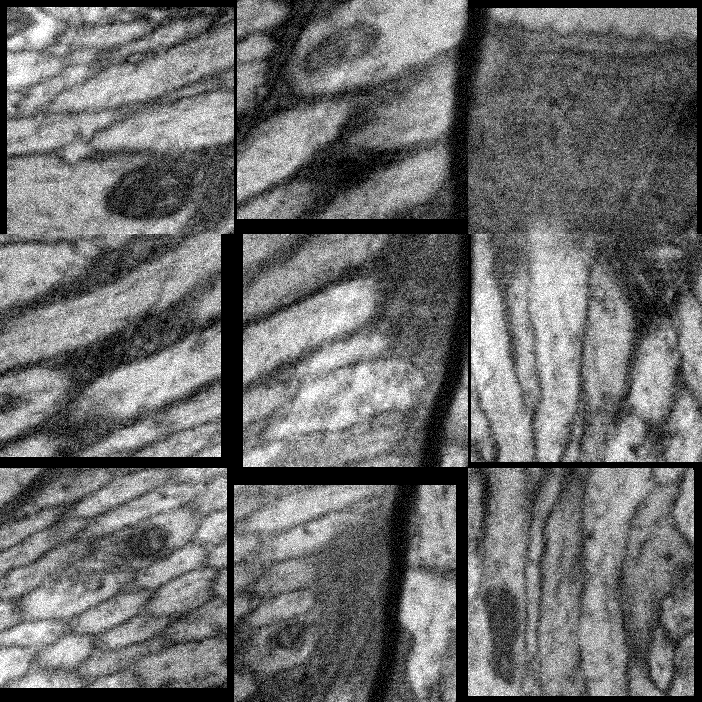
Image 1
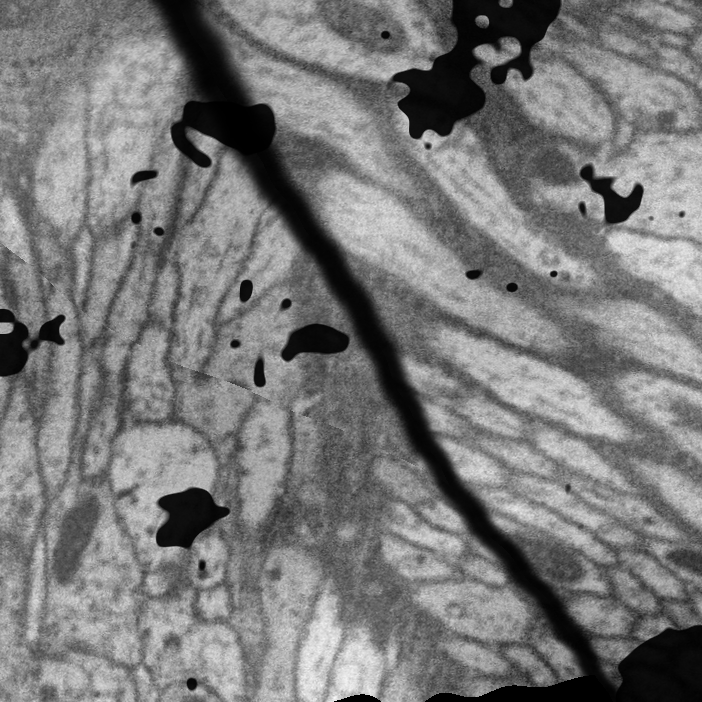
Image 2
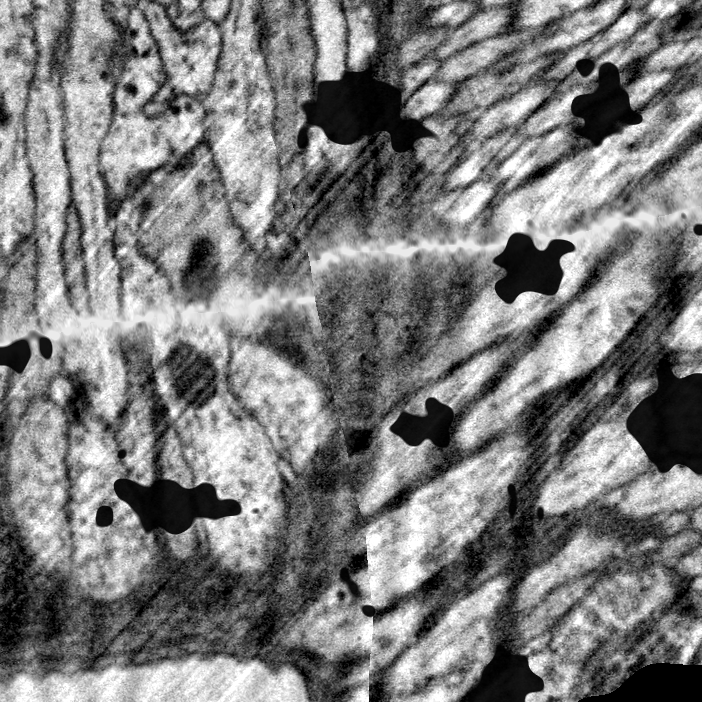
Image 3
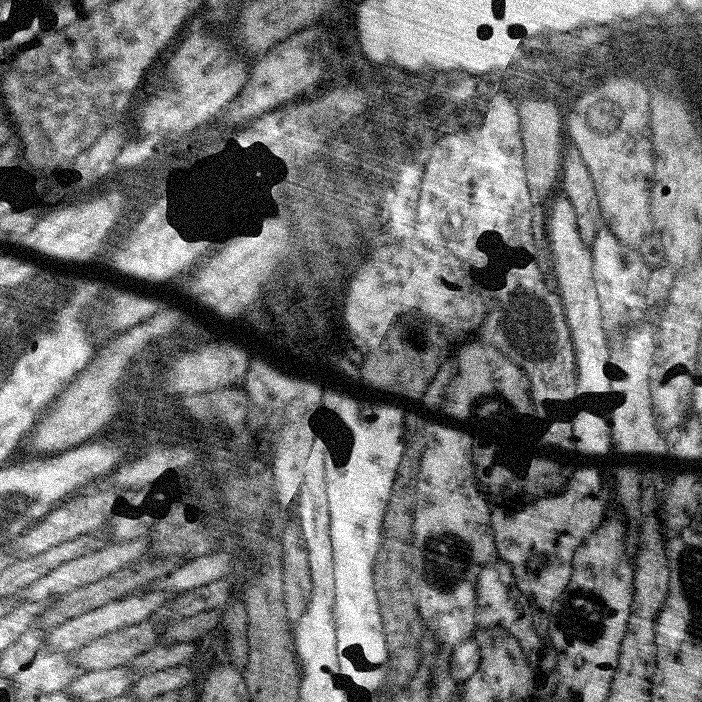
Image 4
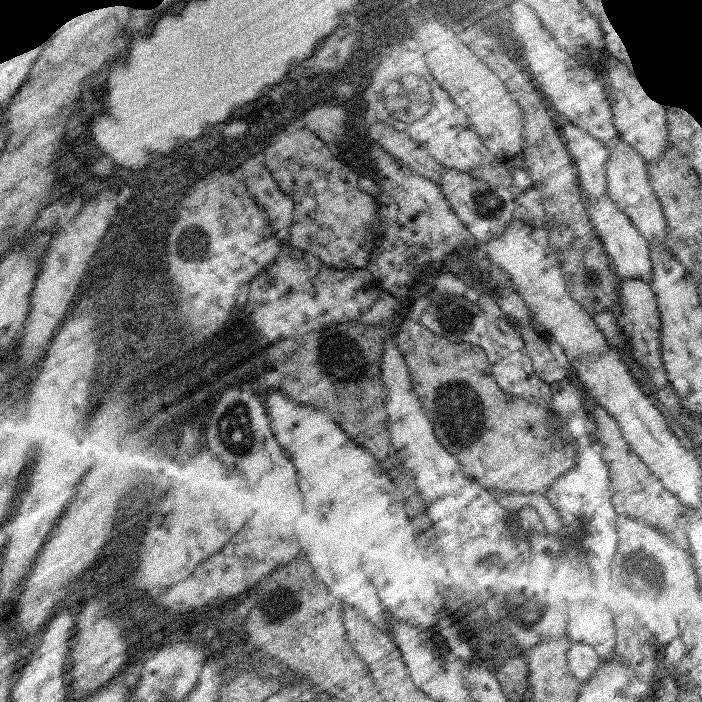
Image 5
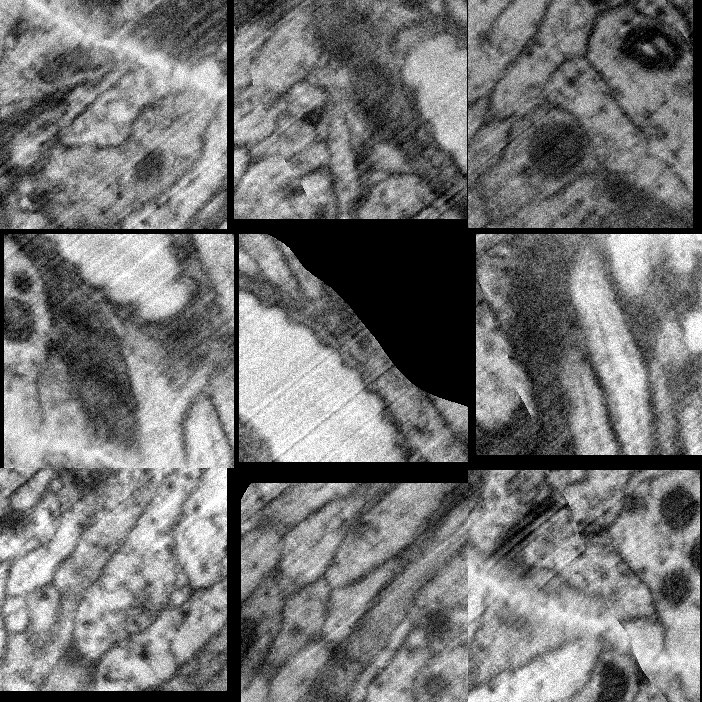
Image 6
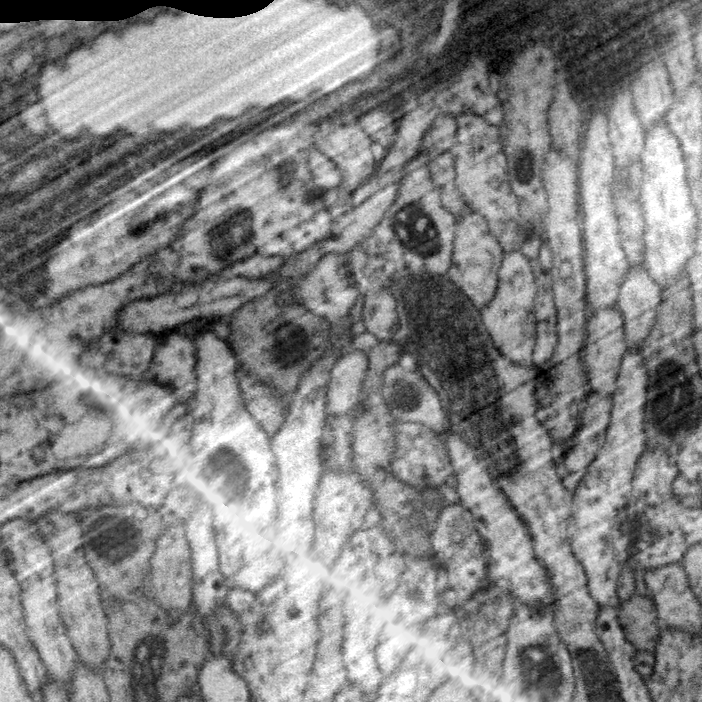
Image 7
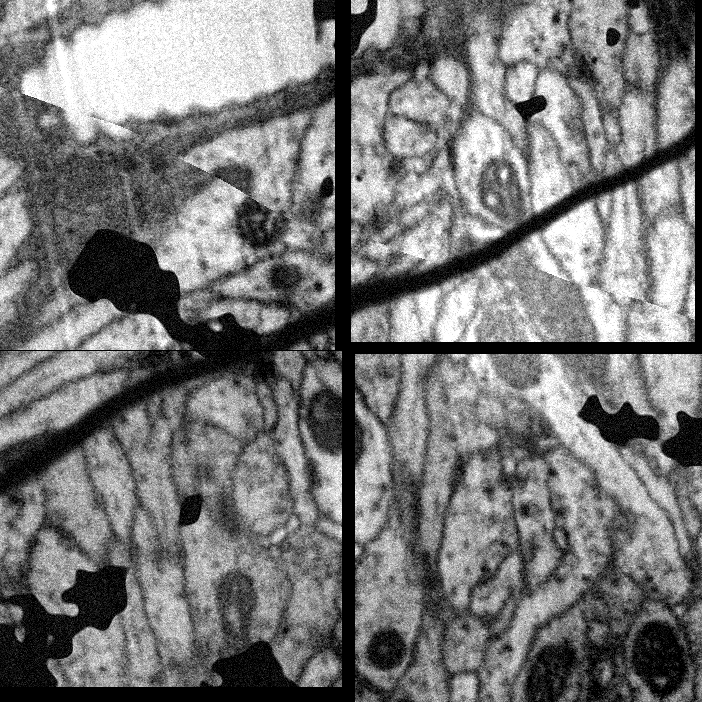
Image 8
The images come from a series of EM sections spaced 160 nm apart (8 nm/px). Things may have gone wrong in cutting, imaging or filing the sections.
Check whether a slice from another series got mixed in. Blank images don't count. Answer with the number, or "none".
none

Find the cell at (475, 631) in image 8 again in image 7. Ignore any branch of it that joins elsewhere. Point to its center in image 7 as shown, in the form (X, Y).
(351, 701)

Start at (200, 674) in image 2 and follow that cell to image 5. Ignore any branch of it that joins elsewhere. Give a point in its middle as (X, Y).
(585, 622)

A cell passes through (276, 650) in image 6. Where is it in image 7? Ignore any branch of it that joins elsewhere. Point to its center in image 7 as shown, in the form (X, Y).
(640, 300)

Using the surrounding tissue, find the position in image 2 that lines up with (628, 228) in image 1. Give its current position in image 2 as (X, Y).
(37, 119)

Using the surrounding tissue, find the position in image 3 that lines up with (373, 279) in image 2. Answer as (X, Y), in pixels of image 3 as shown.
(392, 320)

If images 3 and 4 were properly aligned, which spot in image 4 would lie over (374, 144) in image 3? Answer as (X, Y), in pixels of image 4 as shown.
(320, 475)

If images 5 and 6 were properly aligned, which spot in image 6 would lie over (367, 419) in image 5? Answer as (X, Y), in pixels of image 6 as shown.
(478, 664)

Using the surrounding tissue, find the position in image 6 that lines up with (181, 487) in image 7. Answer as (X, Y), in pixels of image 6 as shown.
(540, 71)

